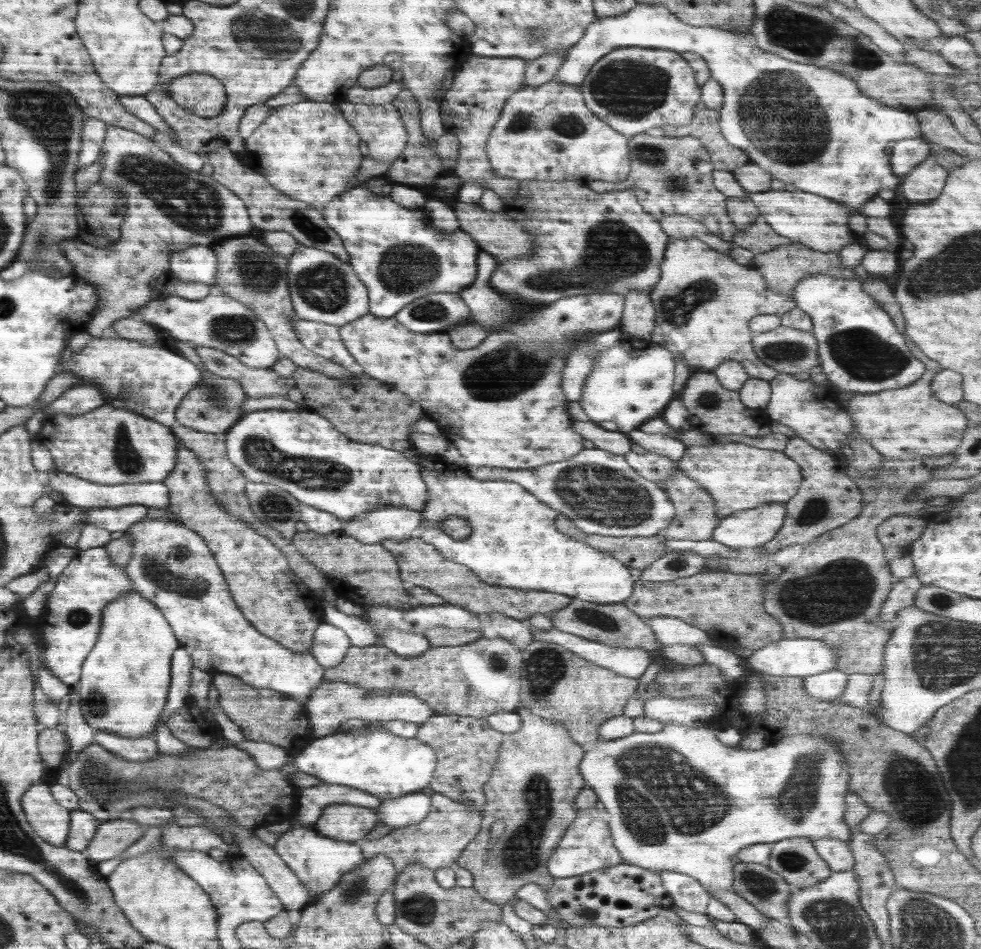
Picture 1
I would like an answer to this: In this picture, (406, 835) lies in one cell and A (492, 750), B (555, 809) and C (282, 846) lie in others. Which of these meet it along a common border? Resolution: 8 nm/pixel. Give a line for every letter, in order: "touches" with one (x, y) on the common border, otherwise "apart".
A: touches (458, 800)
B: touches (470, 840)
C: touches (362, 850)

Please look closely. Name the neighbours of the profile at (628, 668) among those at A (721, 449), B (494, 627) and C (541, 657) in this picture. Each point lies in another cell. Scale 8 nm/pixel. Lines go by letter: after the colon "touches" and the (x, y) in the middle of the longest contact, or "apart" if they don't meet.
A: apart
B: touches (532, 634)
C: touches (586, 659)

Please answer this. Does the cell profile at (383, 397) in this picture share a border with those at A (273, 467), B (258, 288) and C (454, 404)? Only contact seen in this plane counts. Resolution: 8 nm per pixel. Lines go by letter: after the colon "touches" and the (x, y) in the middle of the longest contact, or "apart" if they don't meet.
A: touches (330, 422)
B: touches (327, 375)
C: touches (393, 387)

